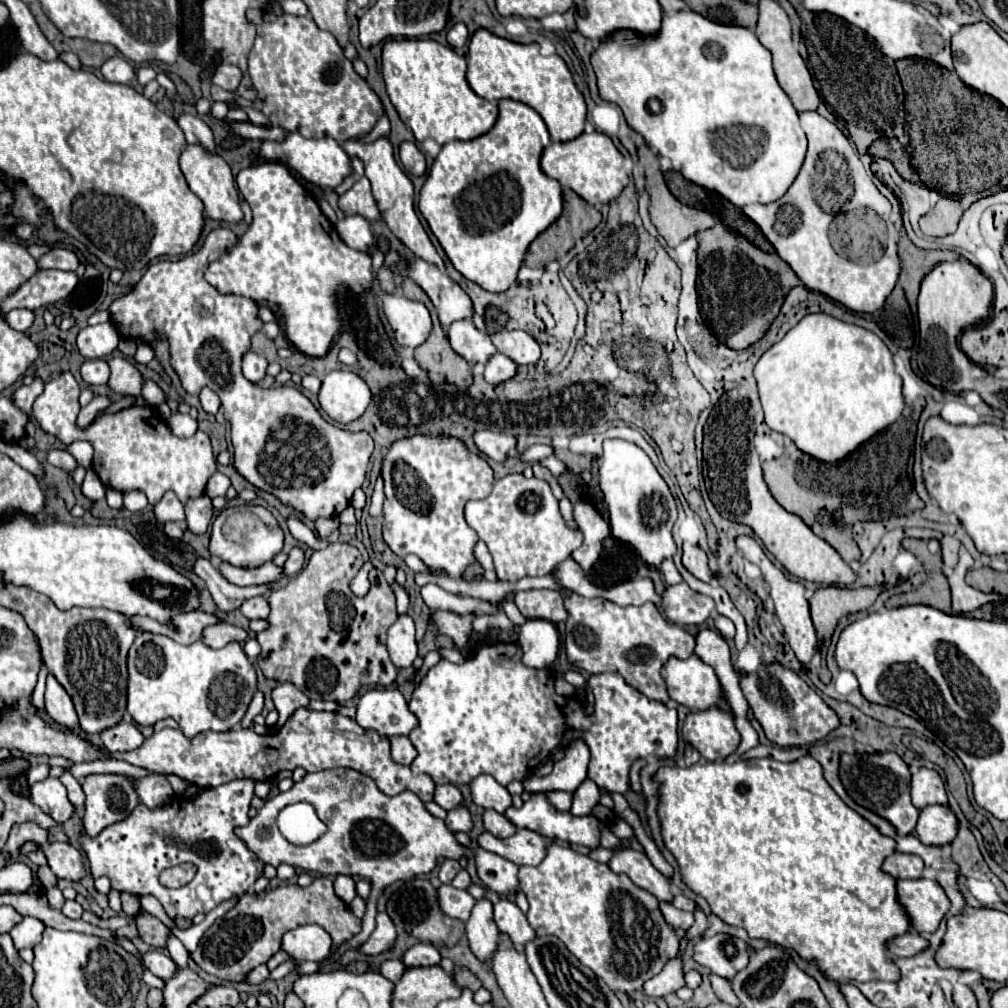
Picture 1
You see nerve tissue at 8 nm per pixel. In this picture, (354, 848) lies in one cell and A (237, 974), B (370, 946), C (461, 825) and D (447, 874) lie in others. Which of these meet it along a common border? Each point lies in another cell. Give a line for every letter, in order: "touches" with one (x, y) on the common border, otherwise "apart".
A: touches (353, 936)
B: touches (374, 928)
C: touches (447, 827)
D: touches (451, 858)

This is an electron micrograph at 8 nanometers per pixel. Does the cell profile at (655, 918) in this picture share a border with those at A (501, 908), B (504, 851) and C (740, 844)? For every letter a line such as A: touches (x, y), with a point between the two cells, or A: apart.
A: touches (530, 924)
B: touches (540, 862)
C: apart

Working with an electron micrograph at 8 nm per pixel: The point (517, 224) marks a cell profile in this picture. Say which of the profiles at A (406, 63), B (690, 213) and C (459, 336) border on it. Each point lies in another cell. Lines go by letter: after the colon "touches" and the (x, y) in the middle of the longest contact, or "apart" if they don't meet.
A: touches (479, 135)
B: apart
C: apart

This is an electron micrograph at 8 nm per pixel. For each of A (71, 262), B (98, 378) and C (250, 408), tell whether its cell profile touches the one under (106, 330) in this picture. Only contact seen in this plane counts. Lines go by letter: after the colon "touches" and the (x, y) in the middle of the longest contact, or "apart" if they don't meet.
A: apart
B: touches (97, 357)
C: touches (116, 328)

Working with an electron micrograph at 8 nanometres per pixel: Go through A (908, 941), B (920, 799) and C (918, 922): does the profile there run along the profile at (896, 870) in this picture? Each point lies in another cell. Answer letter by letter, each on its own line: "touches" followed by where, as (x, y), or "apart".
A: apart
B: apart
C: touches (908, 878)

